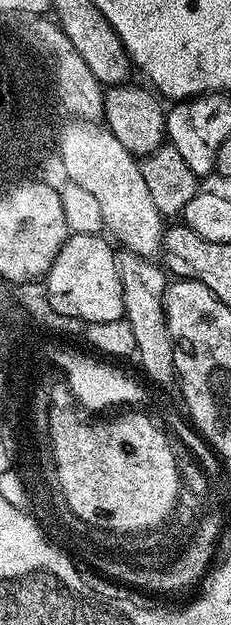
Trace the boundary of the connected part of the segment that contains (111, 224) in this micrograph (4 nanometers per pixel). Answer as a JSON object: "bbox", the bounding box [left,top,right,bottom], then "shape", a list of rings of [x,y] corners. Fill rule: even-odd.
{"bbox":[59,121,165,260],"shape":[[[82,121],[67,122],[71,123],[59,131],[59,159],[63,162],[66,178],[81,185],[81,189],[87,190],[97,200],[104,228],[119,238],[120,248],[154,260],[163,246],[165,219],[149,195],[136,156],[131,155],[106,126]]]}

